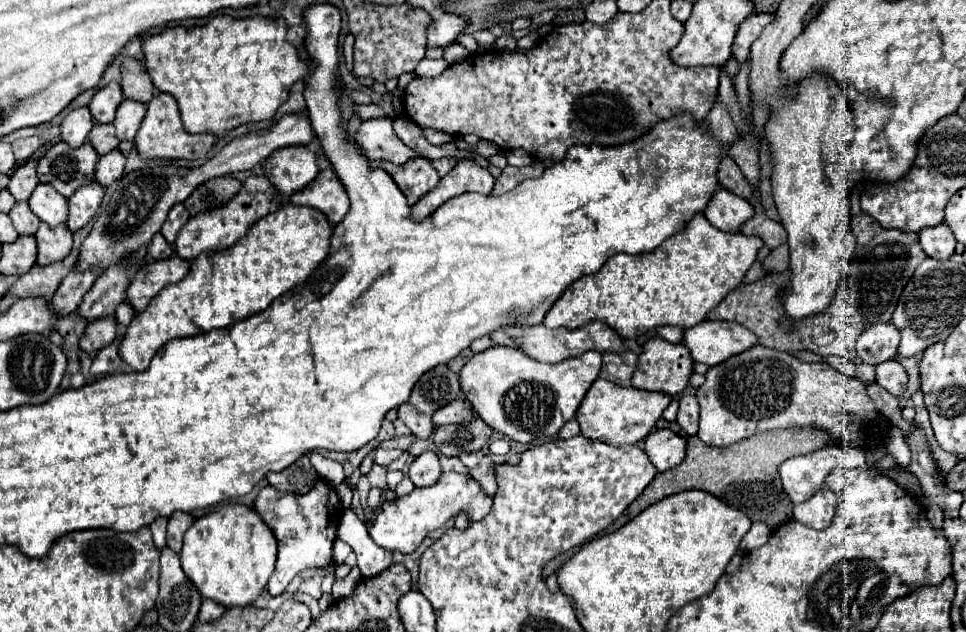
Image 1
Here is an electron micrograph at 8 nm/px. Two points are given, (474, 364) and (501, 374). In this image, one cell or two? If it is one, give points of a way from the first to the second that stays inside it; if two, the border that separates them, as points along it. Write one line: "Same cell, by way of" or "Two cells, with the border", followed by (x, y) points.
Same cell, by way of (486, 373)

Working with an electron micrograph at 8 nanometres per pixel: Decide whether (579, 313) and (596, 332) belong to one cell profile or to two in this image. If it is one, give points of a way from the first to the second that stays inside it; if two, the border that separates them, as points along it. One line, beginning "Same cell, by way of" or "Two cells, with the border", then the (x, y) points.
Two cells, with the border (543, 323), (544, 326), (553, 329), (559, 327), (579, 328), (584, 324), (588, 324), (588, 322), (599, 320), (607, 324), (623, 339)

